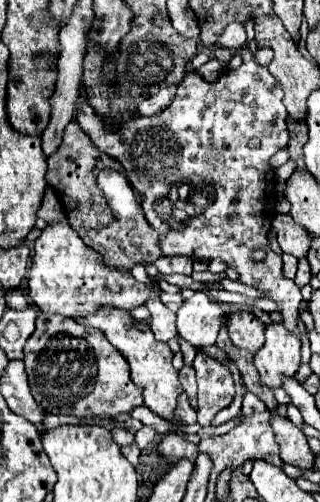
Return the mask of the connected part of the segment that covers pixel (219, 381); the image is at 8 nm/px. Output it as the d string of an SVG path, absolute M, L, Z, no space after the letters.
M205 352L195 356L195 372L197 372L197 398L199 398L199 424L209 426L215 414L229 406L235 396L235 384L227 366L209 358Z

